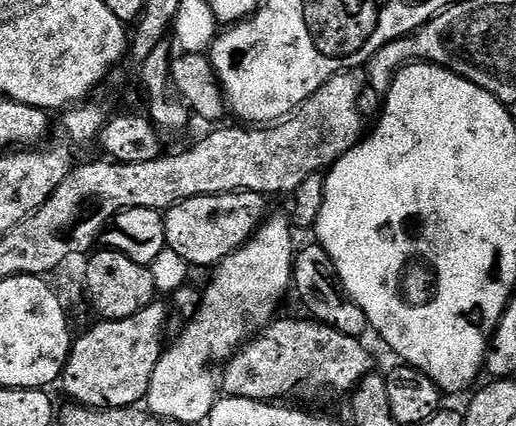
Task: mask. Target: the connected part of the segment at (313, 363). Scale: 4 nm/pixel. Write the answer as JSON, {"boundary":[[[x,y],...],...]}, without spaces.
{"boundary":[[[301,317],[282,318],[272,323],[259,338],[251,337],[221,367],[221,393],[228,398],[271,404],[286,400],[289,394],[322,394],[325,390],[346,396],[375,369],[374,358],[366,351],[362,338],[344,336],[344,332],[336,332],[336,328]]]}

